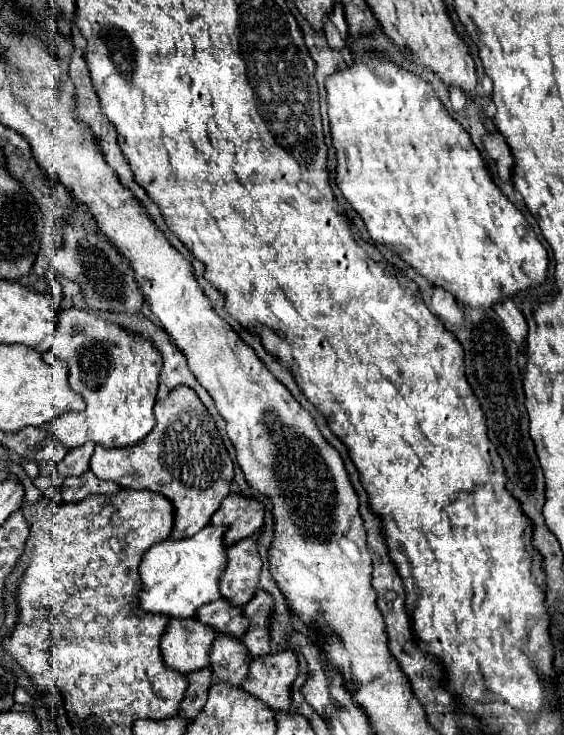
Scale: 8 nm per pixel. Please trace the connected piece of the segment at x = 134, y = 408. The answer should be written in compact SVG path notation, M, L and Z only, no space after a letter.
M72 306L58 310L58 326L52 332L50 344L56 356L68 362L70 386L86 400L84 412L68 412L52 420L52 434L66 448L76 448L84 442L126 448L146 438L156 422L152 406L162 370L160 352L152 342Z

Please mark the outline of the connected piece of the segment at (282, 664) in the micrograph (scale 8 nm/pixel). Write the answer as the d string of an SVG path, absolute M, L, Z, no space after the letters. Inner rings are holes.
M292 648L278 654L266 654L266 658L254 658L248 678L242 688L274 712L288 712L292 708L292 684L298 676L298 660Z

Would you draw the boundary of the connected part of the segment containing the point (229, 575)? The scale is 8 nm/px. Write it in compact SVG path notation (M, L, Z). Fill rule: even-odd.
M262 530L232 544L228 548L228 566L220 578L220 594L234 606L246 606L258 590L262 560L258 554L258 540Z

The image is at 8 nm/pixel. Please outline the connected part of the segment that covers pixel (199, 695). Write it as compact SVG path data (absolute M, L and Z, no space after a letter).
M202 668L188 674L188 692L186 698L180 704L180 716L196 718L196 714L204 708L204 702L208 700L208 688L212 684L212 672L210 668Z

